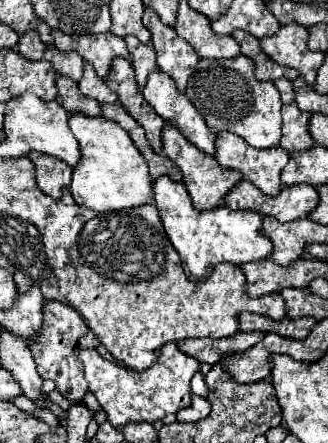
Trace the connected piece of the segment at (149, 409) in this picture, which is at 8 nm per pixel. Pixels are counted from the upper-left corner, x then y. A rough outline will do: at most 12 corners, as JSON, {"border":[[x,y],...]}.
{"border":[[173,342],[133,372],[81,350],[89,390],[113,426],[191,406],[201,362]]}

